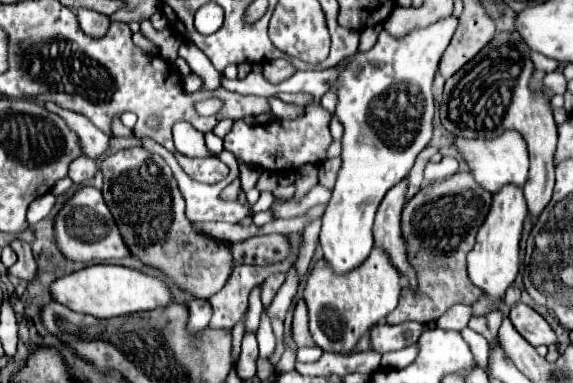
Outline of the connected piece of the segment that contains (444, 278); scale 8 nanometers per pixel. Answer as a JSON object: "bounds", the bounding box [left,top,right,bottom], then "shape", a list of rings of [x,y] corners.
{"bounds":[385,170,491,324],"shape":[[[461,170],[447,180],[423,186],[407,200],[401,216],[401,232],[407,242],[407,260],[415,268],[417,290],[403,286],[399,306],[385,318],[387,324],[415,320],[429,324],[453,304],[473,304],[483,292],[469,280],[465,256],[473,248],[475,234],[491,206],[491,192],[481,188],[469,170]]]}

